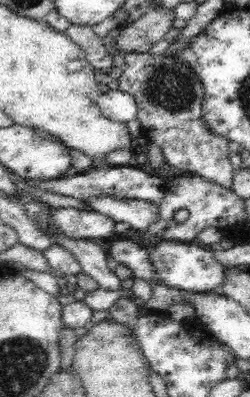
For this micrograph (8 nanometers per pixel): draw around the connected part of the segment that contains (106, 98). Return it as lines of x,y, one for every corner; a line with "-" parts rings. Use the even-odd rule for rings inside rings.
109,89
100,93
97,97
97,104
108,119
126,123
137,116
137,103
135,99
118,89

